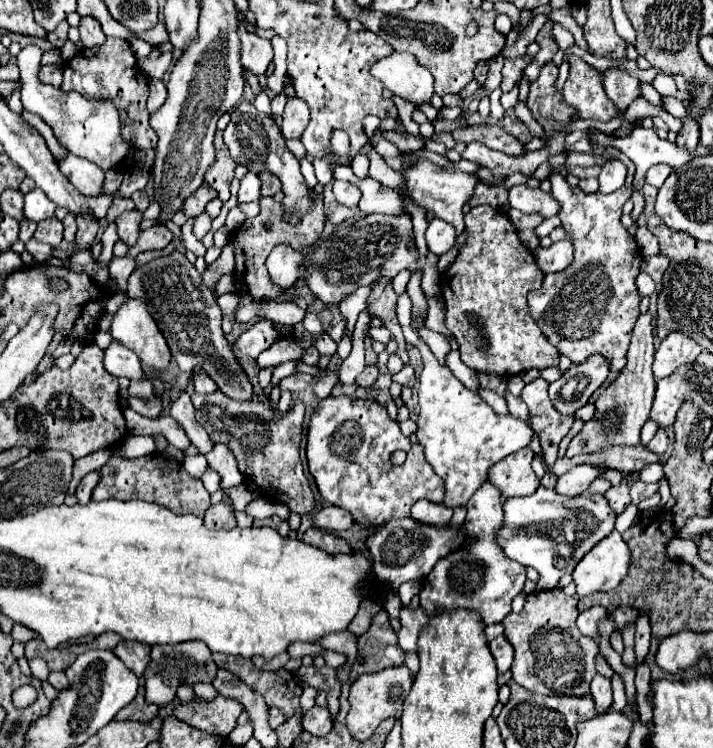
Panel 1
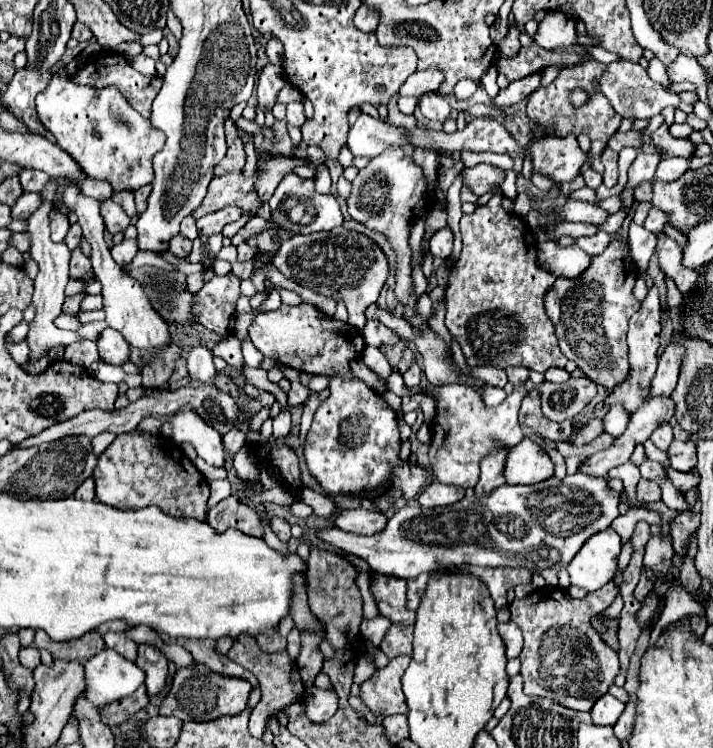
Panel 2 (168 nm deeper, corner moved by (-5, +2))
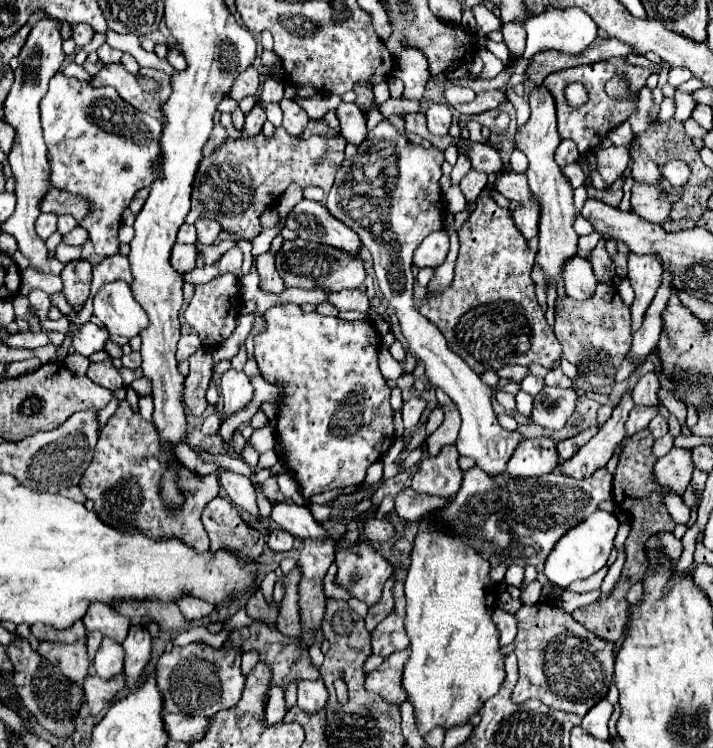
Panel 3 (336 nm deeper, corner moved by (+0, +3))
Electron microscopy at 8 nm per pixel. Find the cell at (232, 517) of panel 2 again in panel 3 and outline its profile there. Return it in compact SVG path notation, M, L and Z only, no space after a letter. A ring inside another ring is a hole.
M216 496L208 502L202 514L202 524L210 536L210 548L232 548L242 558L258 558L264 548L264 536L246 524L238 508L228 500Z

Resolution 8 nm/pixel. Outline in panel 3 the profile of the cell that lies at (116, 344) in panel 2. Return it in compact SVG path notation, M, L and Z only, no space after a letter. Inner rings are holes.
M88 322L88 324L84 324L84 326L80 328L80 332L76 334L72 346L74 346L74 350L76 350L78 354L90 356L90 354L94 354L94 352L98 352L98 350L104 350L104 346L106 346L108 340L110 340L110 334L108 334L106 328Z

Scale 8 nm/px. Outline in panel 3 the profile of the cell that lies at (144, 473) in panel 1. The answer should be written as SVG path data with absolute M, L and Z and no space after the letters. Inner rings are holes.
M122 400L116 414L100 432L96 456L92 464L86 468L80 480L80 488L86 494L86 498L94 500L94 512L114 528L132 526L134 530L144 530L144 534L150 534L152 538L180 536L182 540L188 540L188 544L192 544L198 552L208 550L208 534L202 526L200 516L204 506L218 496L218 478L216 474L200 478L196 472L190 472L180 462L174 464L178 474L176 484L184 496L184 502L182 506L170 510L162 500L160 486L164 472L170 468L170 462L172 452L160 446L160 436L154 424L142 420L142 416L132 412L128 402Z

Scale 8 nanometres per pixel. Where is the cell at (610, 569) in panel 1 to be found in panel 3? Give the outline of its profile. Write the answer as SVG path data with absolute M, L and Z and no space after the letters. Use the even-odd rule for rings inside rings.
M604 510L594 512L588 520L580 522L576 528L572 528L572 532L564 534L564 540L560 540L560 544L556 544L556 548L552 550L552 556L548 556L544 570L548 580L558 586L568 586L574 580L584 580L596 574L600 568L606 566L610 558L616 530L618 530L616 516Z

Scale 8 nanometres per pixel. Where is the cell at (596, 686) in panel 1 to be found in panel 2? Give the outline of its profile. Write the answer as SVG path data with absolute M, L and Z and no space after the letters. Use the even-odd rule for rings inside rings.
M603 695L591 709L591 717L593 717L593 725L605 725L605 727L613 727L617 723L617 719L621 717L625 705L615 699L613 695Z

